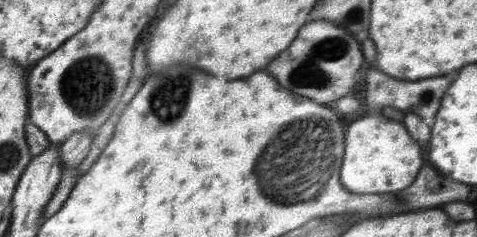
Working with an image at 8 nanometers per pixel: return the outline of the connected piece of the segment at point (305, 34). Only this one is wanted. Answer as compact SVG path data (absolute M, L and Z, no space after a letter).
M318 20L300 28L294 44L268 66L268 72L288 90L320 104L330 105L348 93L354 93L354 84L364 66L360 44L336 24Z

